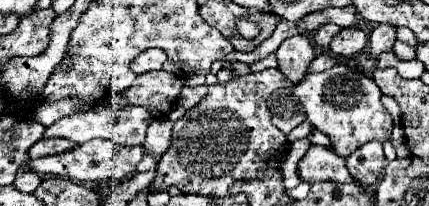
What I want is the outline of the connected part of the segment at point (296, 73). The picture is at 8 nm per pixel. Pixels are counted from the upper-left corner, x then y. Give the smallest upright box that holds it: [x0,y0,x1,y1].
[276,35,316,83]

